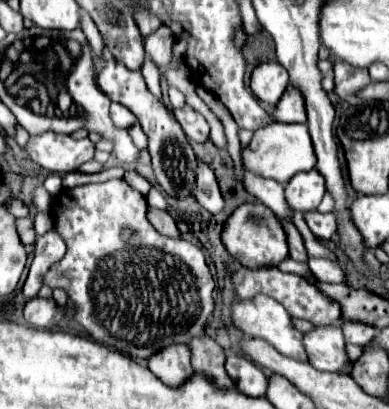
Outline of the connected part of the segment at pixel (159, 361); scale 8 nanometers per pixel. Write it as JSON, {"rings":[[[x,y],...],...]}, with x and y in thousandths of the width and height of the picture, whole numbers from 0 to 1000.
{"rings":[[[437,841],[380,875],[380,900],[432,944],[463,944],[494,919],[488,856],[478,841]]]}

